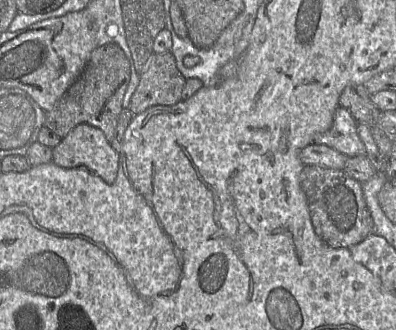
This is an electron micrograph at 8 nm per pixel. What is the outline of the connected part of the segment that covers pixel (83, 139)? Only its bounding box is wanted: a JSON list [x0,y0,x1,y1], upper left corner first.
[52,124,119,184]

